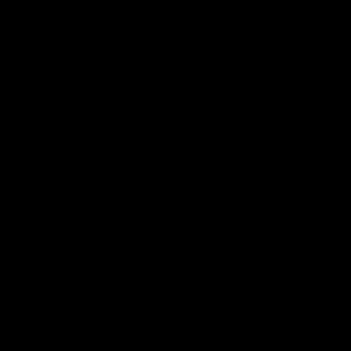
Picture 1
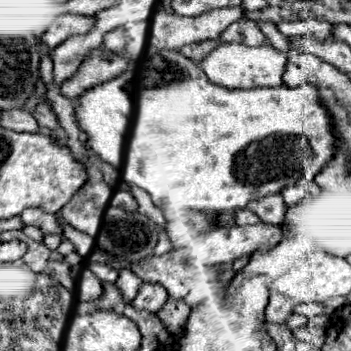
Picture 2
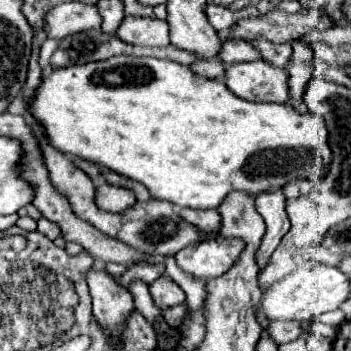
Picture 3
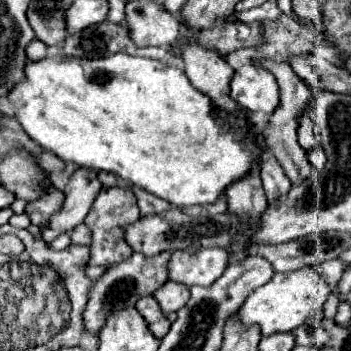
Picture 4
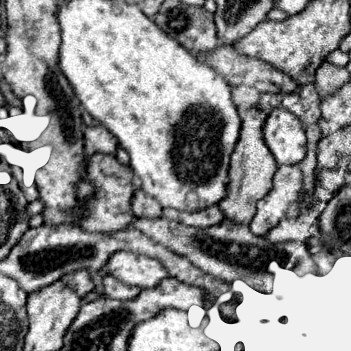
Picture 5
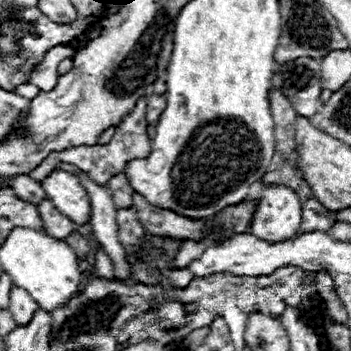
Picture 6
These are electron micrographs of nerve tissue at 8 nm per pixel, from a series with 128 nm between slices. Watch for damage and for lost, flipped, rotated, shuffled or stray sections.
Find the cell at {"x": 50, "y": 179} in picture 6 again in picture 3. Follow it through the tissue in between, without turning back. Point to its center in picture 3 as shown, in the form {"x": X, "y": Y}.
{"x": 209, "y": 258}

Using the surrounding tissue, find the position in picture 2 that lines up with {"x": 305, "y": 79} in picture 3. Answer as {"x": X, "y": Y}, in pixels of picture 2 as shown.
{"x": 292, "y": 69}

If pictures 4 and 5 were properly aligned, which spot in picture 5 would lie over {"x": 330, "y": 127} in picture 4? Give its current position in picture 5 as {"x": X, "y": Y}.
{"x": 334, "y": 209}

